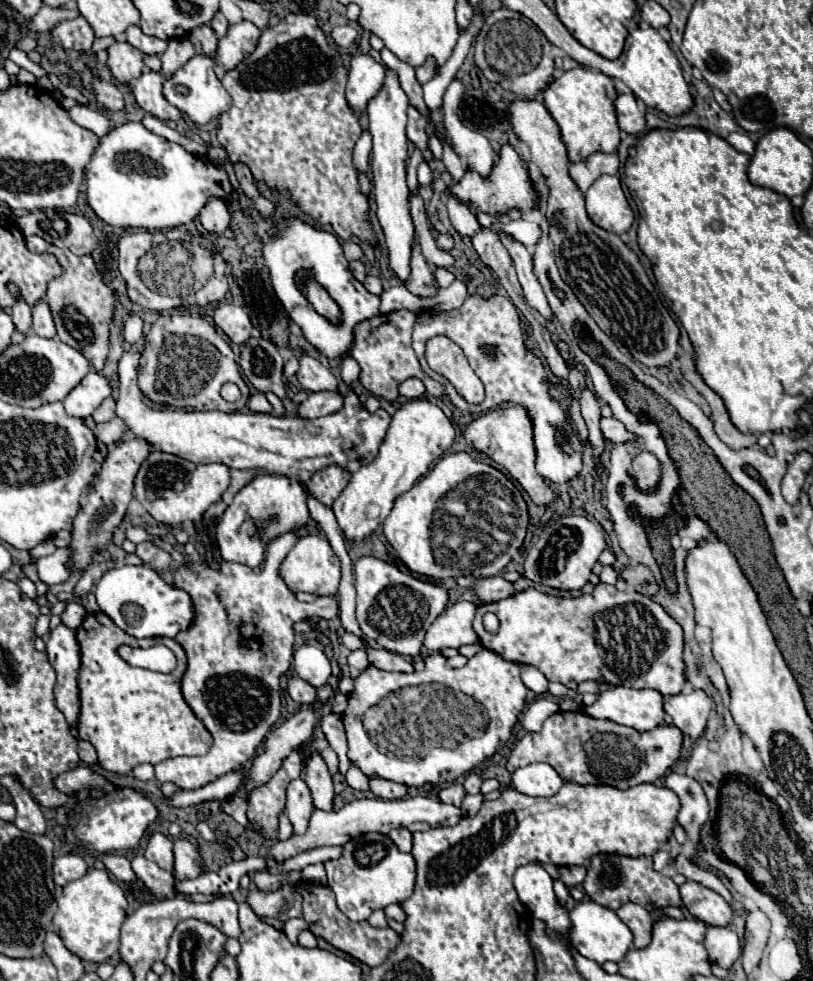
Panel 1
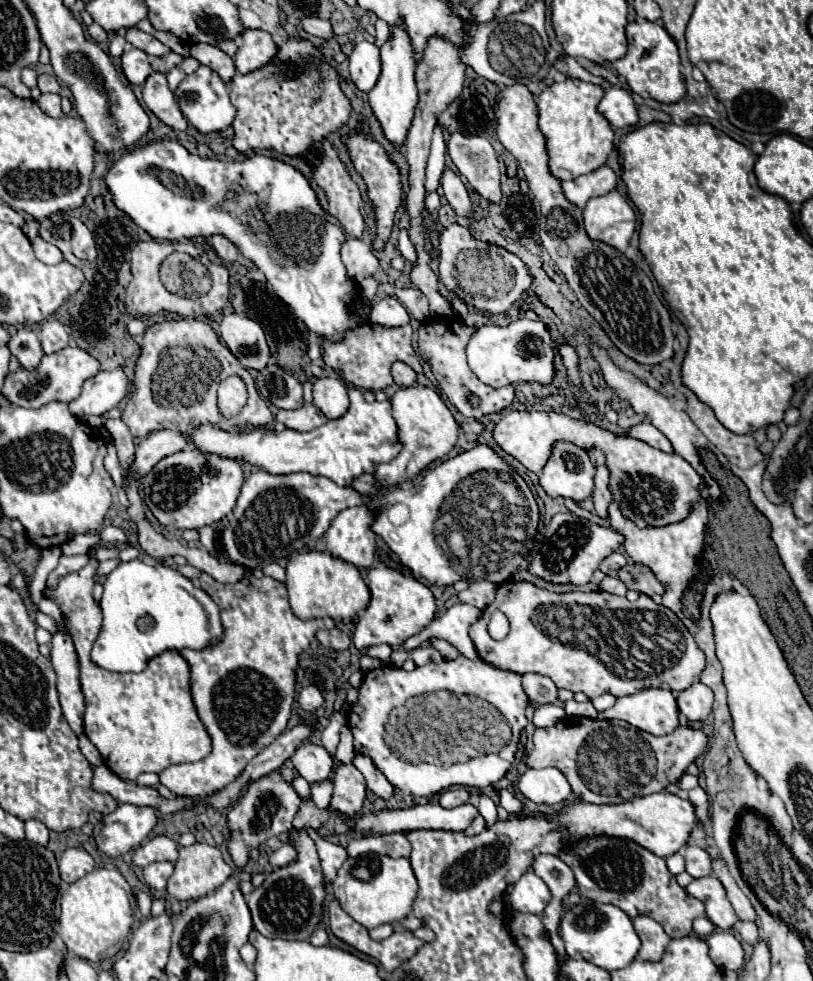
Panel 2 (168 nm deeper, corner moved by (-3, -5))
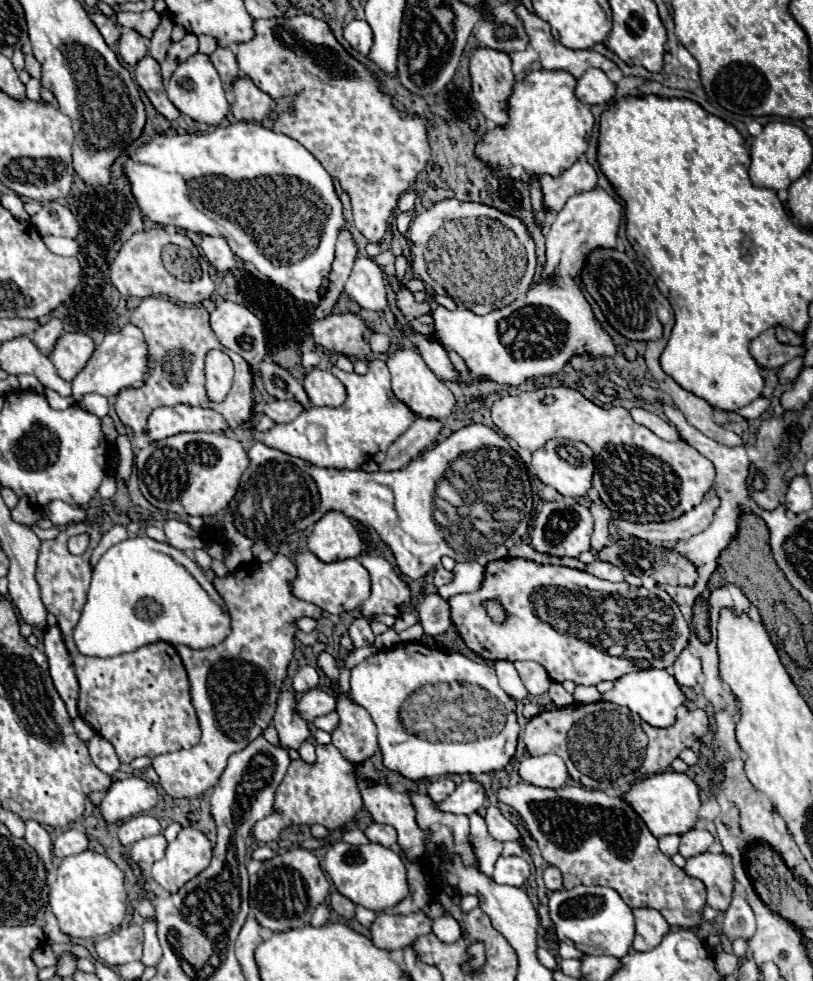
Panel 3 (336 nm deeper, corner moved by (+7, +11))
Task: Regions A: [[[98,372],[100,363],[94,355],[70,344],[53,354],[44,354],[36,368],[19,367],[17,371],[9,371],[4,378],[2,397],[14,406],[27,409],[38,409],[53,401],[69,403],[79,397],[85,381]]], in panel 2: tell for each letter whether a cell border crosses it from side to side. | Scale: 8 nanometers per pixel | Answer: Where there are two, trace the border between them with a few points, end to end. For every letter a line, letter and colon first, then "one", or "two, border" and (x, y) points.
A: one

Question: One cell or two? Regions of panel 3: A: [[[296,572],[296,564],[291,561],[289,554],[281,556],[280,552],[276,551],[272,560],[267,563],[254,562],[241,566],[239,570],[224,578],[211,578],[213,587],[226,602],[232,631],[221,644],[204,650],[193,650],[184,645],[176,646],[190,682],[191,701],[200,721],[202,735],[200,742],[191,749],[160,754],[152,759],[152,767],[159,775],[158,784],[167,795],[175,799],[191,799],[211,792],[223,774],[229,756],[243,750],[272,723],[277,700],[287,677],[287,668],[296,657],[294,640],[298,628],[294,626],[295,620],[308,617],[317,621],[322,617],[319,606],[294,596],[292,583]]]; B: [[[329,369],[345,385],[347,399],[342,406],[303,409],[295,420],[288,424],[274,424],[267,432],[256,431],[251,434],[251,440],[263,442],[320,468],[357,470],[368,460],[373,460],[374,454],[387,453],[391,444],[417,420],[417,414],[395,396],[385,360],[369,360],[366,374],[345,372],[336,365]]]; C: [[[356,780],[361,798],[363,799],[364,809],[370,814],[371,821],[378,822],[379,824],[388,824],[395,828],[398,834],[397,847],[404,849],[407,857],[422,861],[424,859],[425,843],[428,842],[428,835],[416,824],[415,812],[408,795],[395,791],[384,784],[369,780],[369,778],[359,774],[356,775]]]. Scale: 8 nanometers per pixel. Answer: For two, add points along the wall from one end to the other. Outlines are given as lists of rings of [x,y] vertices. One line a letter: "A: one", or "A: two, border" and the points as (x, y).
A: one
B: one
C: one

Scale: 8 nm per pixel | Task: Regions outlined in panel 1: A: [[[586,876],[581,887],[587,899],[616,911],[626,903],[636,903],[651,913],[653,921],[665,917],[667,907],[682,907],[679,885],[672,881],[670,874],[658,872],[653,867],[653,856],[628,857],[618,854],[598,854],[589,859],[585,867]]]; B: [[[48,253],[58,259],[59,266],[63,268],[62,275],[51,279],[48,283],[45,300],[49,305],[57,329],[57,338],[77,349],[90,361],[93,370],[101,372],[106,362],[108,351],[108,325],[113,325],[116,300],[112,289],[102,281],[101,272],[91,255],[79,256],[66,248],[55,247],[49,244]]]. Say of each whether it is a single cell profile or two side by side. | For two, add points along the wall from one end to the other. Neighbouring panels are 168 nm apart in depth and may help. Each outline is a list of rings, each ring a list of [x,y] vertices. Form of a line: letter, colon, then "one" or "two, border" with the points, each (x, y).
A: one
B: one

